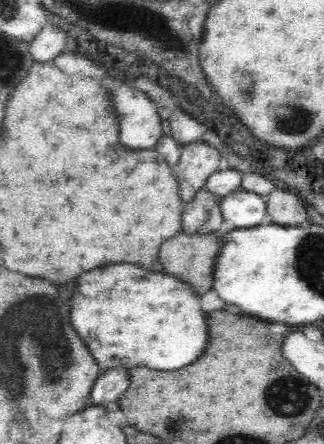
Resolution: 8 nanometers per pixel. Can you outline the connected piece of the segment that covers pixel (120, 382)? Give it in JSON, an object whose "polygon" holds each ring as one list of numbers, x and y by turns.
{"polygon":[[116,368,101,372,90,390,90,404,107,406,109,402,118,400,130,384,130,373,126,368]]}

